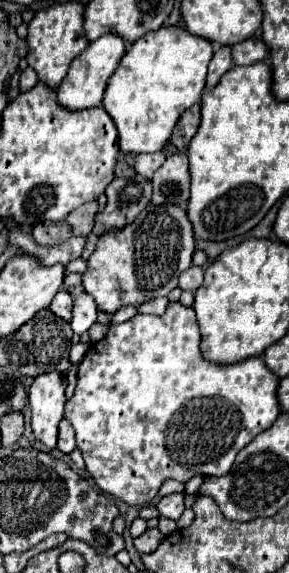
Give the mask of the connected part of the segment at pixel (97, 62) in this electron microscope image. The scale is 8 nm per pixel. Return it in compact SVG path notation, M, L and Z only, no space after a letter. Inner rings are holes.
M113 32L103 34L99 40L89 42L89 46L71 62L71 68L69 68L65 80L57 88L57 102L61 106L67 106L69 110L85 110L85 108L101 106L103 92L107 88L107 80L111 78L111 74L119 66L121 58L125 56L125 50L127 50L127 42L121 36L115 36Z

